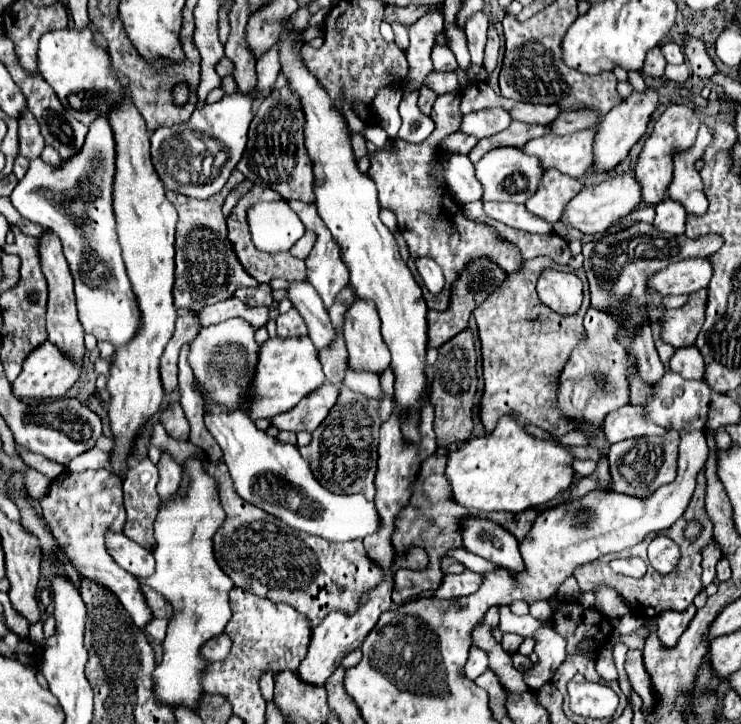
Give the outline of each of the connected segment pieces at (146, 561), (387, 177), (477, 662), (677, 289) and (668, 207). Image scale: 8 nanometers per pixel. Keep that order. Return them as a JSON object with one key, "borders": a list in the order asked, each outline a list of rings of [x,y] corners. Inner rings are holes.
{"borders":[[[[107,532],[105,546],[111,558],[133,576],[147,578],[155,570],[155,558],[149,550],[127,538],[123,532]]],[[[455,92],[437,96],[433,112],[431,112],[431,118],[435,122],[433,134],[421,144],[409,144],[405,140],[397,140],[397,154],[391,154],[391,152],[375,152],[375,154],[371,154],[371,168],[367,172],[377,184],[381,208],[389,208],[397,216],[399,230],[401,230],[401,234],[403,234],[403,238],[405,238],[405,242],[409,246],[409,254],[411,254],[407,266],[411,268],[415,280],[423,288],[423,296],[425,296],[427,308],[429,310],[439,310],[439,312],[447,310],[453,282],[459,278],[459,274],[467,268],[467,264],[471,260],[475,260],[479,256],[485,256],[485,258],[493,260],[493,262],[497,262],[507,274],[515,274],[523,266],[523,258],[521,258],[519,250],[515,250],[513,244],[501,242],[497,238],[495,230],[491,230],[491,228],[487,228],[483,224],[467,220],[463,210],[451,200],[449,192],[445,190],[445,186],[441,182],[443,180],[441,162],[439,162],[439,158],[435,158],[437,152],[439,152],[437,146],[441,144],[441,140],[447,134],[459,130],[459,124],[461,124],[459,102],[461,102],[461,98]],[[433,160],[437,160],[435,164],[439,168],[439,180],[431,178],[431,174],[429,174]],[[419,256],[429,256],[441,266],[441,270],[445,274],[445,288],[443,288],[443,292],[439,296],[429,294],[429,290],[423,286],[423,280],[421,280],[421,276],[417,274],[417,268],[415,268],[415,260]]],[[[473,646],[473,648],[469,650],[469,660],[467,660],[467,664],[465,664],[465,674],[467,674],[467,678],[475,680],[475,678],[481,676],[485,670],[487,670],[487,654],[485,654],[483,650],[479,650],[479,648]]],[[[687,258],[651,274],[651,278],[647,278],[647,288],[661,296],[693,294],[709,286],[711,274],[713,268],[707,258]]],[[[667,198],[663,202],[659,202],[655,206],[657,210],[657,216],[655,216],[655,222],[653,226],[659,230],[659,232],[665,232],[665,234],[673,234],[673,236],[679,236],[685,232],[685,218],[687,218],[687,212],[683,208],[683,204]]]]}

